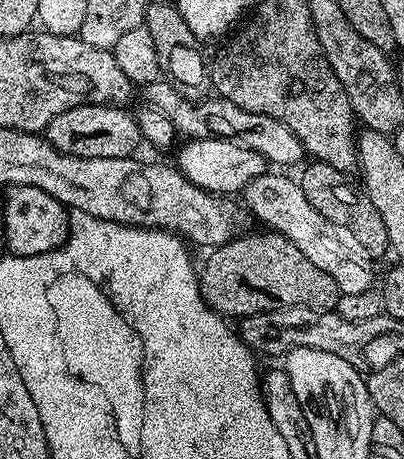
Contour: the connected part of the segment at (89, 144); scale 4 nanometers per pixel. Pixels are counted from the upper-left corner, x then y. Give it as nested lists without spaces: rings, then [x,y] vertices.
[[[101,103],[80,105],[52,117],[46,126],[44,138],[60,153],[72,157],[120,157],[129,159],[144,140],[138,128],[137,118],[126,112],[122,105]]]

